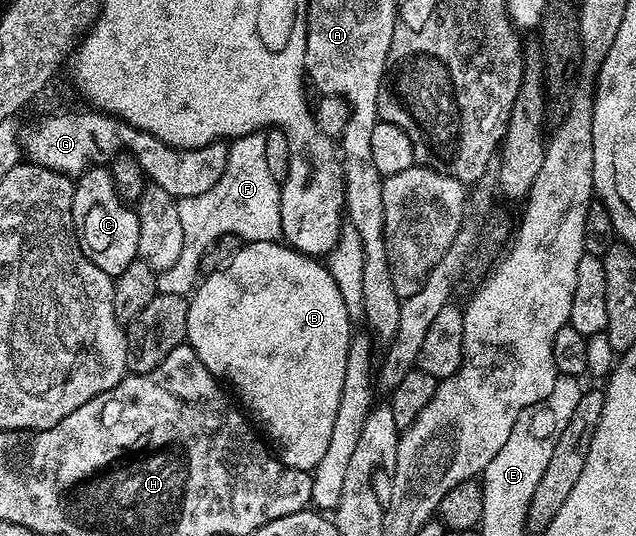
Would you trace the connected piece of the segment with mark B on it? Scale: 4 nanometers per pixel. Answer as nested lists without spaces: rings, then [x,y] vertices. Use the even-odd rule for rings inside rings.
[[[280,240],[250,242],[241,245],[238,256],[234,256],[234,260],[230,260],[226,266],[213,269],[211,271],[213,274],[208,279],[205,277],[195,287],[188,307],[191,325],[193,327],[200,326],[201,332],[204,333],[204,342],[208,345],[209,352],[212,353],[203,355],[204,363],[210,367],[213,374],[223,376],[225,379],[228,377],[248,397],[253,412],[268,425],[268,430],[272,433],[273,438],[271,438],[271,441],[282,451],[285,464],[307,472],[319,464],[326,453],[326,448],[330,445],[334,420],[338,413],[339,401],[342,398],[343,381],[346,380],[348,354],[354,349],[354,343],[352,343],[352,318],[348,315],[350,305],[343,299],[339,284],[336,282],[336,274],[333,271],[328,271],[322,262],[319,257],[311,257],[300,253],[299,250]]]

